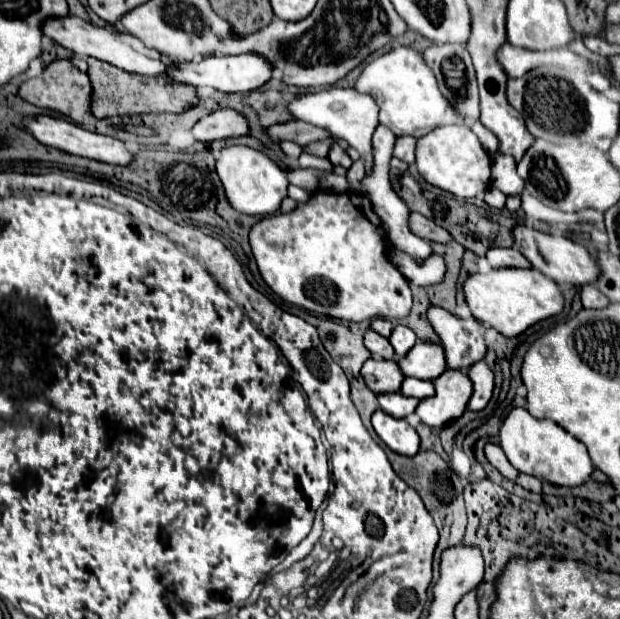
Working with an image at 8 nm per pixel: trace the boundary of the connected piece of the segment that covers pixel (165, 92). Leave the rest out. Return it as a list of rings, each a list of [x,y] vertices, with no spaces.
[[[88,59],[90,65],[88,77],[92,83],[92,99],[90,99],[90,111],[96,119],[114,117],[114,115],[136,115],[136,113],[184,113],[190,107],[194,107],[200,99],[196,93],[196,87],[186,83],[170,81],[166,75],[140,75],[140,73],[128,73],[124,69],[116,69],[114,65],[108,65],[106,61]]]

